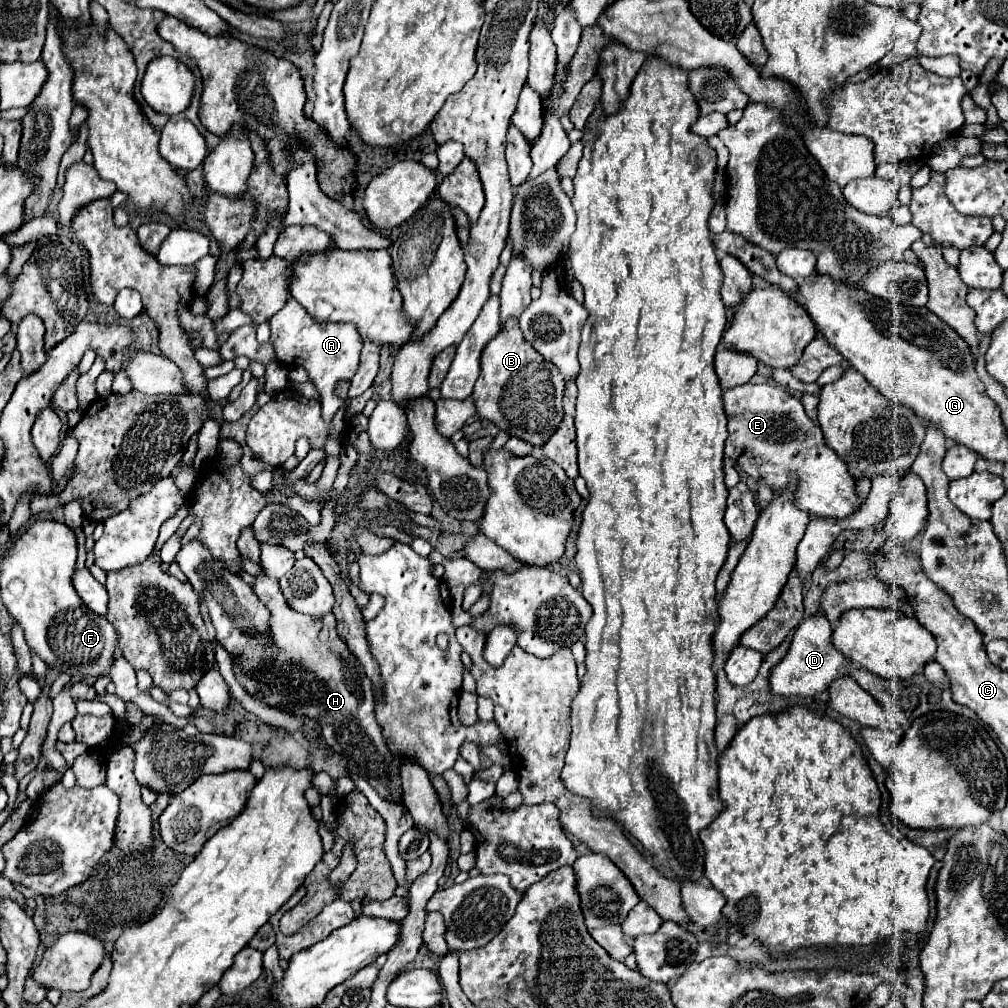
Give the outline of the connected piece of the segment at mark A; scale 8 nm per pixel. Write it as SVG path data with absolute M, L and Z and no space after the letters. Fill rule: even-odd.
M292 297L286 301L286 305L270 317L270 331L272 331L272 345L276 359L286 367L304 367L310 375L310 381L318 389L322 397L322 415L326 421L334 417L336 409L342 407L344 399L338 399L334 395L336 383L340 379L352 379L358 369L360 349L362 349L362 337L358 335L358 329L352 323L318 323L314 321L308 311L298 305Z

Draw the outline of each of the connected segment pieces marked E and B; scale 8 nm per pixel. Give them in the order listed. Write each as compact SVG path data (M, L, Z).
M746 383L724 393L724 411L730 431L724 455L730 457L738 469L756 481L764 481L774 493L782 493L784 487L790 487L790 481L794 481L792 501L798 509L816 517L842 519L862 505L846 463L826 447L820 427L806 415L794 395L768 383Z
M516 319L508 321L482 353L482 371L472 393L478 415L484 421L494 423L500 431L506 431L510 437L518 437L532 443L536 449L542 449L554 435L554 429L562 423L562 395L564 379L558 369L544 361L534 347L524 341Z

